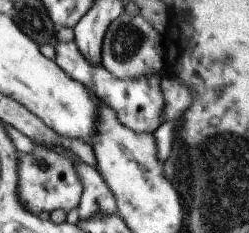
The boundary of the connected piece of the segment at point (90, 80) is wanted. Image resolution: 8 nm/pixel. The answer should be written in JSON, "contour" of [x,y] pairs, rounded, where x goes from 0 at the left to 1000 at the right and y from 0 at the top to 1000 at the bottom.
{"contour":[[[233,180],[217,202],[225,206],[221,249],[213,249],[221,275],[277,335],[321,352],[357,386],[373,386],[382,412],[470,489],[470,506],[494,541],[510,541],[534,567],[598,579],[647,541],[663,429],[655,429],[655,395],[647,395],[643,313],[635,313],[635,326],[590,326],[590,335],[574,326],[574,335],[542,335],[542,343],[526,343],[526,335],[478,343],[434,300],[422,300],[410,275],[365,275],[357,258],[341,258],[341,240],[317,223],[301,180]]]}

